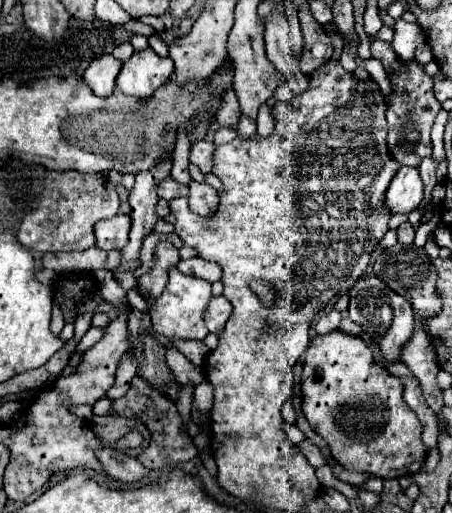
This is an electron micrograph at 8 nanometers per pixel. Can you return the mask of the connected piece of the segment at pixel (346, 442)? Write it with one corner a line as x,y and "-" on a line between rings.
340,329
326,335
316,335
306,349
306,361
302,367
302,413
310,425
316,425
332,451
338,465
370,473
380,479
394,479
398,467
398,453
412,451
412,435
422,433
418,417
402,399
404,385
390,373
378,373
372,363
372,349
362,337
352,337

